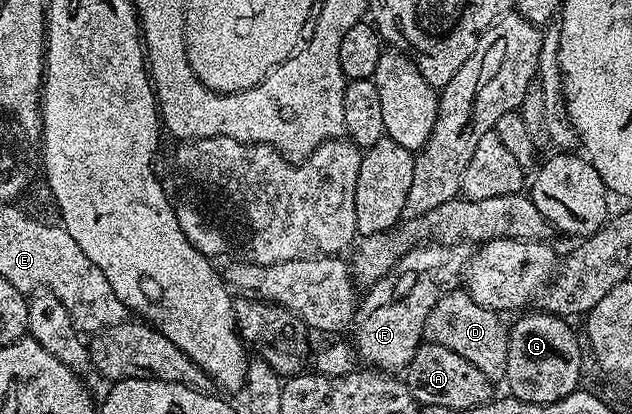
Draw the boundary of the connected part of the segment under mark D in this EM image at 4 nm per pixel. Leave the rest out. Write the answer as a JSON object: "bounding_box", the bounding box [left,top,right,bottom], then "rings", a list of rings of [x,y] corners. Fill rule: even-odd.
{"bounding_box":[424,289,509,380],"rings":[[[463,289],[451,290],[434,308],[430,308],[430,316],[426,316],[424,338],[448,346],[458,356],[470,360],[474,368],[479,368],[487,378],[500,380],[506,372],[506,352],[508,351],[509,327],[497,311],[482,308],[482,304],[474,304],[474,300]]]}

